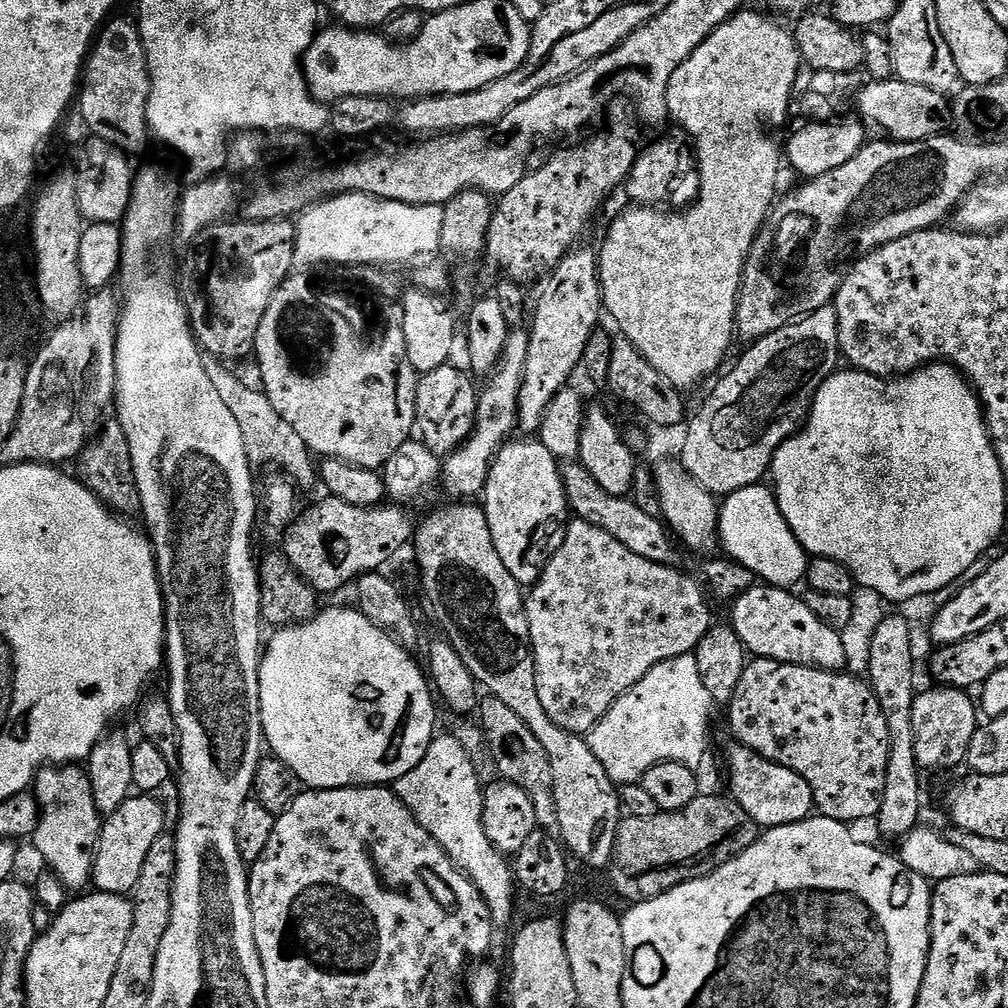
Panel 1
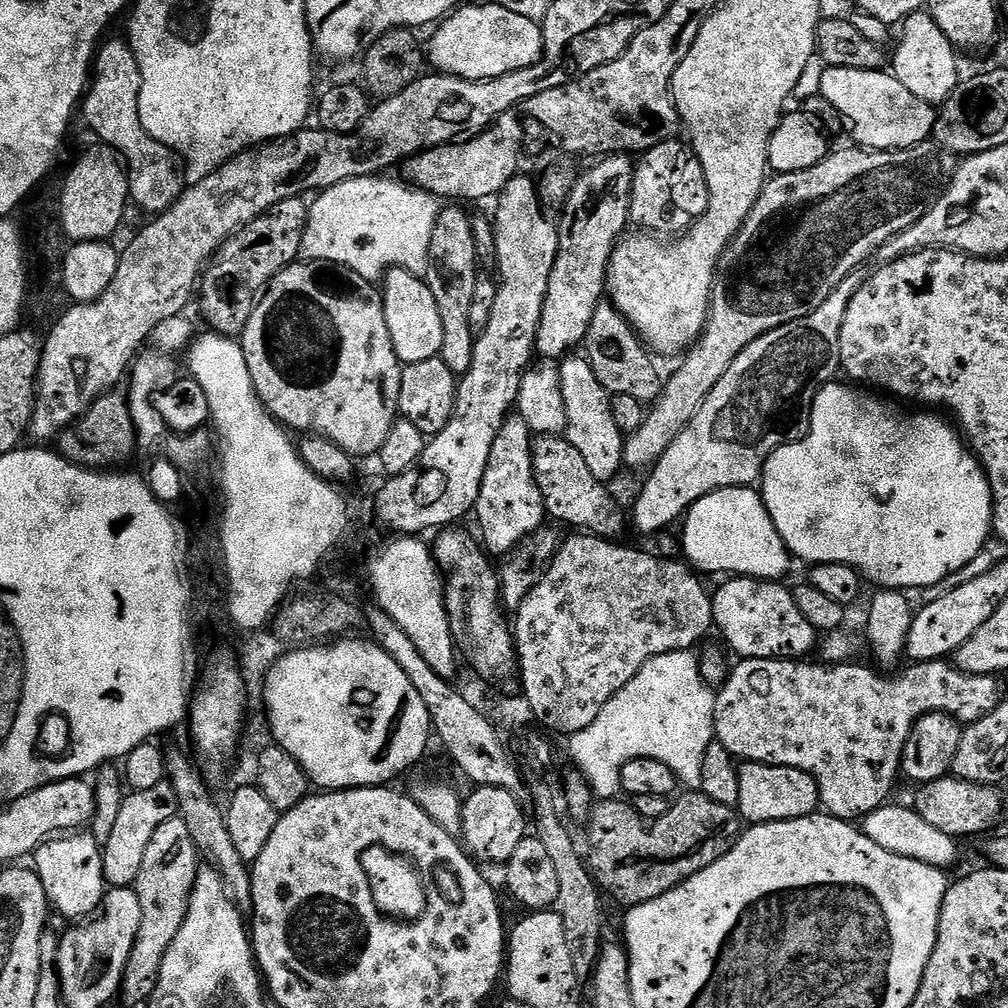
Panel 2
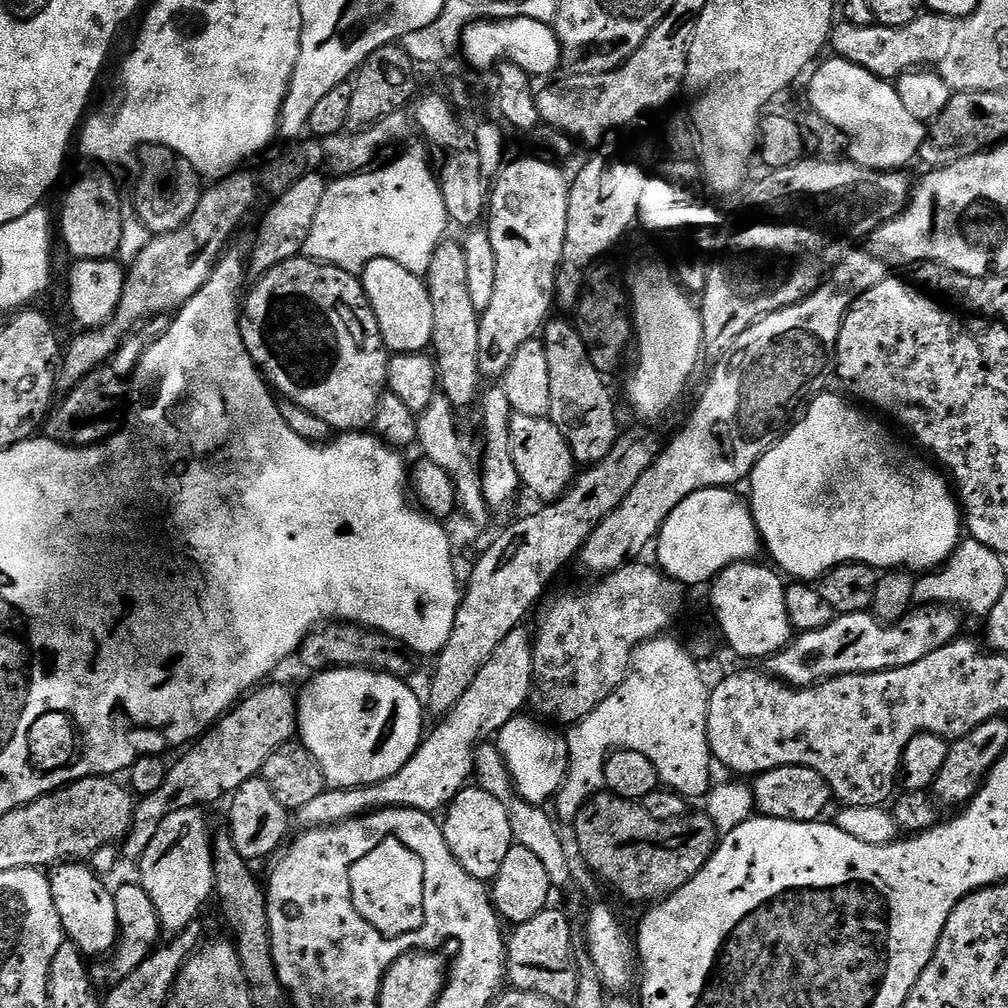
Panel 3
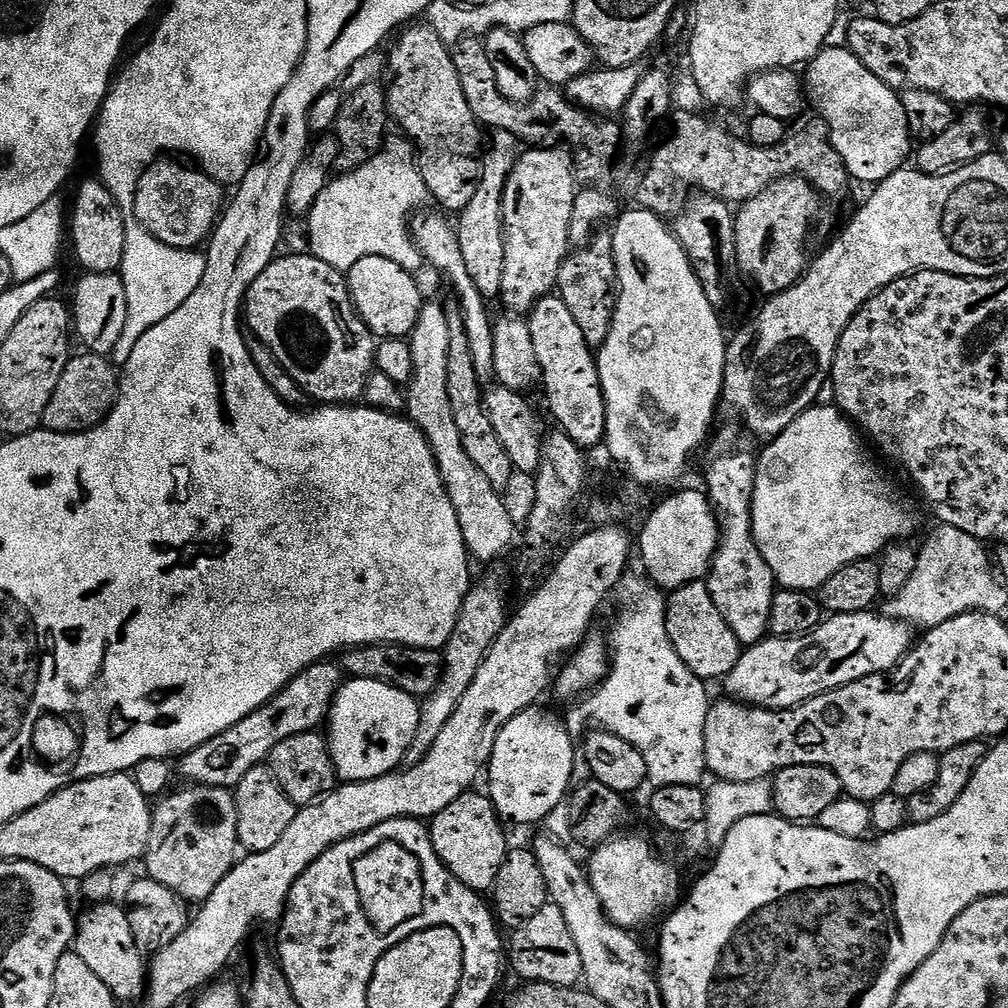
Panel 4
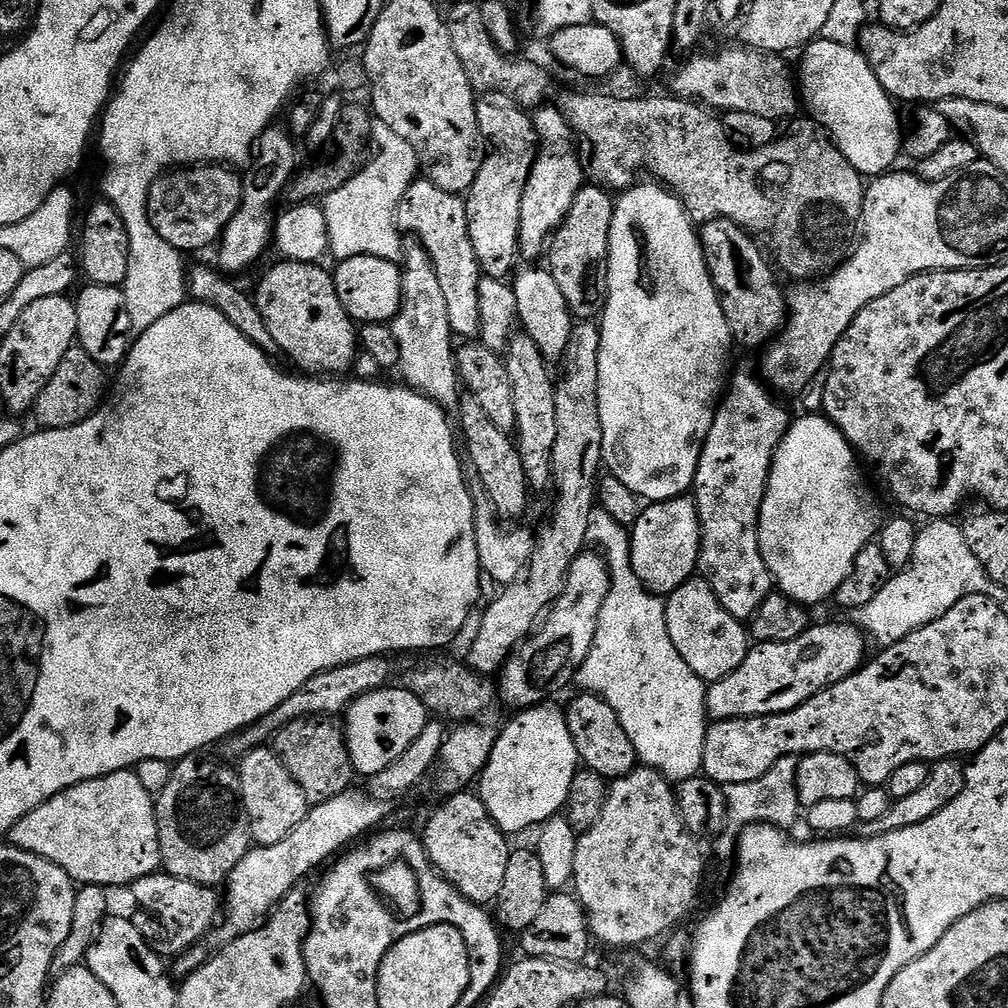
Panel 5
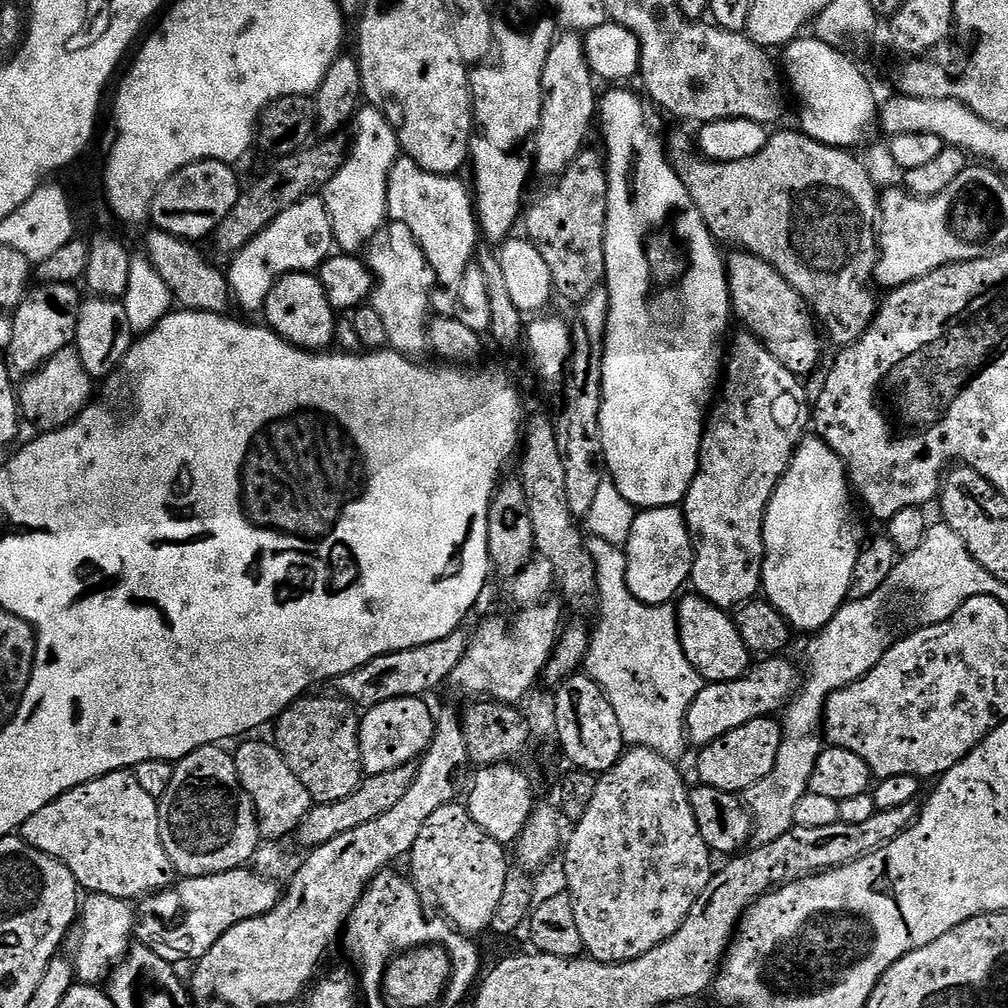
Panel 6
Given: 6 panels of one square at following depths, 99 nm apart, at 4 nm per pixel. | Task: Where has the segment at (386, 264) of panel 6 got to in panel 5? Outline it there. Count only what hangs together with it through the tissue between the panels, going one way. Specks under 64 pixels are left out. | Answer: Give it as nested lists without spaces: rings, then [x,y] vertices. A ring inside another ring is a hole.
[[[415,238],[405,239],[402,244],[401,306],[390,321],[390,327],[398,342],[398,372],[404,375],[403,383],[433,400],[445,413],[455,413],[462,399],[462,385],[460,374],[456,371],[450,318],[446,318],[446,298],[430,254],[426,254]]]

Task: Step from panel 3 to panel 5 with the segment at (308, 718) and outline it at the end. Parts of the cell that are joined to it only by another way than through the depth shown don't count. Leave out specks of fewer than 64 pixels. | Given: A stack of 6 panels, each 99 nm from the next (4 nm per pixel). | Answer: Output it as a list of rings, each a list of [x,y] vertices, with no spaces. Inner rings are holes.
[[[389,686],[355,700],[347,710],[346,719],[348,753],[353,773],[357,777],[367,778],[378,774],[378,770],[386,770],[390,762],[398,762],[398,758],[406,754],[410,742],[414,742],[414,738],[418,738],[418,734],[422,734],[430,722],[430,713],[403,686]]]

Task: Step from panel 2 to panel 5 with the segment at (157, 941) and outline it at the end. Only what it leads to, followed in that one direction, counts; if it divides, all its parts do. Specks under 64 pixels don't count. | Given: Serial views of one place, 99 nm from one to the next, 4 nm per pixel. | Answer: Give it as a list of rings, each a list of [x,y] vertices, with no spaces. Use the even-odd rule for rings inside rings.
[[[185,758],[173,767],[170,783],[155,797],[160,858],[167,875],[189,880],[201,886],[220,886],[242,862],[250,850],[252,835],[248,833],[248,819],[244,813],[244,803],[240,800],[240,777],[235,771],[223,768],[212,760]]]

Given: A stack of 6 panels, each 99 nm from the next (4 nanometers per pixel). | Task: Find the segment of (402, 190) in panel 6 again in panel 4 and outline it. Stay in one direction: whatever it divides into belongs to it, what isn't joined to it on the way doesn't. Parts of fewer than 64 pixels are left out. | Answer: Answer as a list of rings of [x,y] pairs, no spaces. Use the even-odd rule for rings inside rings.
[[[421,211],[413,215],[410,221],[412,239],[415,240],[420,253],[424,255],[427,267],[437,268],[456,287],[456,292],[460,295],[458,303],[464,309],[466,334],[470,338],[470,358],[474,358],[474,370],[478,374],[478,382],[481,386],[495,385],[497,378],[494,370],[494,330],[492,329],[494,316],[488,313],[489,301],[484,300],[482,294],[478,294],[478,286],[474,286],[470,273],[466,270],[466,261],[462,258],[462,246],[458,246],[455,223],[443,211],[435,211]]]

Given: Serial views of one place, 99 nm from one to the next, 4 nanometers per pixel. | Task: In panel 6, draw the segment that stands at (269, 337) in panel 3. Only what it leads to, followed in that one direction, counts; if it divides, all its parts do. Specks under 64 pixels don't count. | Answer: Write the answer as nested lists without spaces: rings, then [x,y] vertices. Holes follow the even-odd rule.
[[[294,272],[281,276],[269,292],[262,309],[267,327],[277,332],[293,348],[302,348],[313,354],[333,347],[336,339],[338,312],[327,300],[319,275],[312,272]]]

